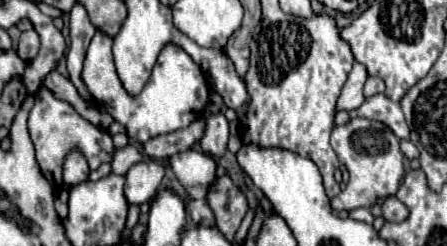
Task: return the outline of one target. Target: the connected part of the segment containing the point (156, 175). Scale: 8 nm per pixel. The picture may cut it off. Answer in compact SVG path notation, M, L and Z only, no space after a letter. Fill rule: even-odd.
M145 159L141 163L135 163L127 175L125 175L125 199L129 205L141 205L155 197L161 179L163 179L163 167L153 161Z

